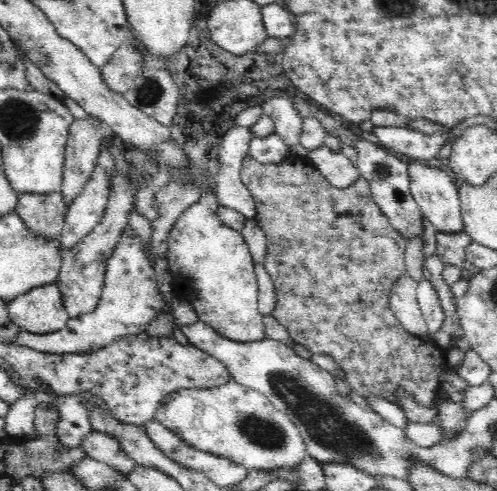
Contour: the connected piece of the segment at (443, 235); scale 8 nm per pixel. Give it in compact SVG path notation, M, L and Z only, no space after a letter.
M465 231L436 232L436 252L443 264L455 264L462 267L468 246L473 243L472 237Z

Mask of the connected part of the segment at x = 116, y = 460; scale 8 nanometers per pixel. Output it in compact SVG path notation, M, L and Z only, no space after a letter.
M92 430L83 439L80 448L90 458L109 464L125 475L131 473L137 465L132 457L124 453L116 438L99 431Z

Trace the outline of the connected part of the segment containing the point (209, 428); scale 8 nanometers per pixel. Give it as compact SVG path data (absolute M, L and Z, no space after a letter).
M233 379L218 387L182 389L168 394L154 420L190 447L228 458L247 469L296 466L309 455L292 419L279 412L264 394Z

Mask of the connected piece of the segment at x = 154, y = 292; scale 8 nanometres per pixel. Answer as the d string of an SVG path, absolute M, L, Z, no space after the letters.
M128 225L108 259L105 285L97 307L88 314L70 319L66 326L48 334L34 334L22 329L17 343L50 354L94 352L116 338L146 330L146 326L165 311L165 298L158 289L154 267L142 251L142 239Z

